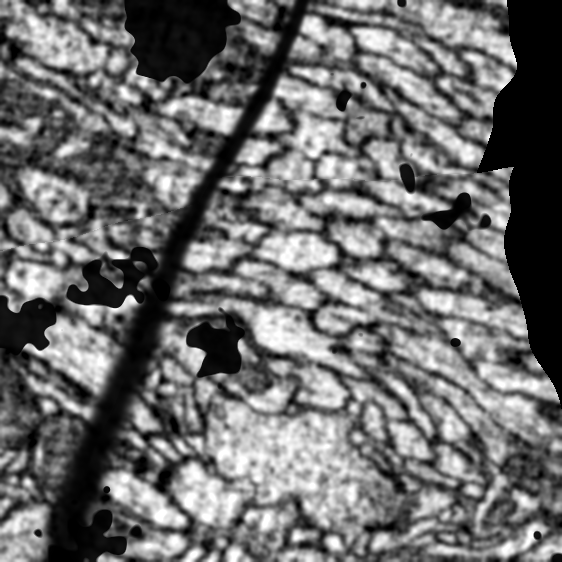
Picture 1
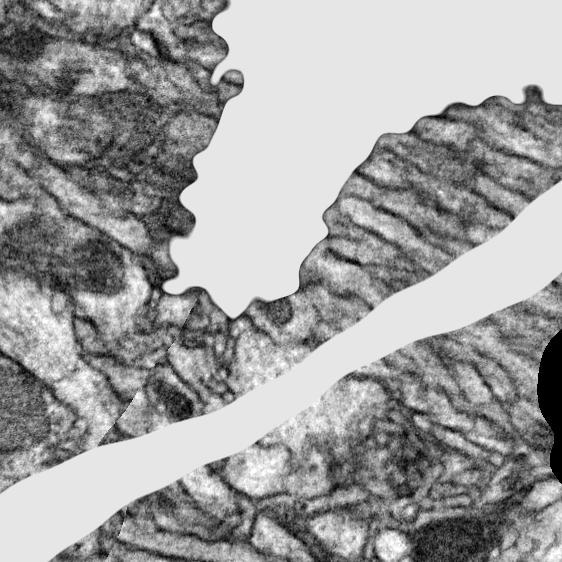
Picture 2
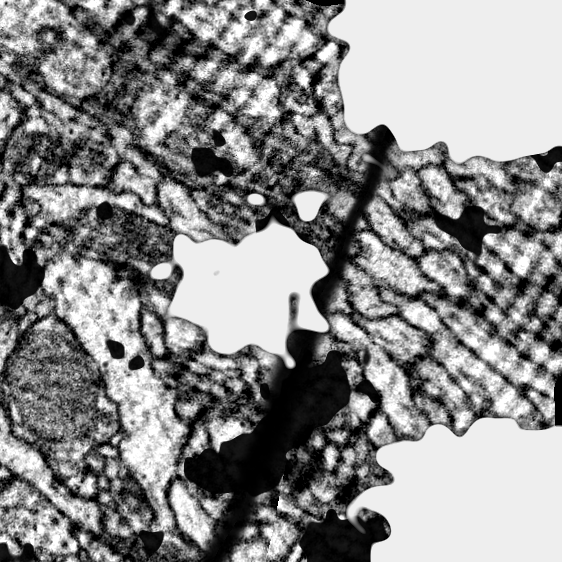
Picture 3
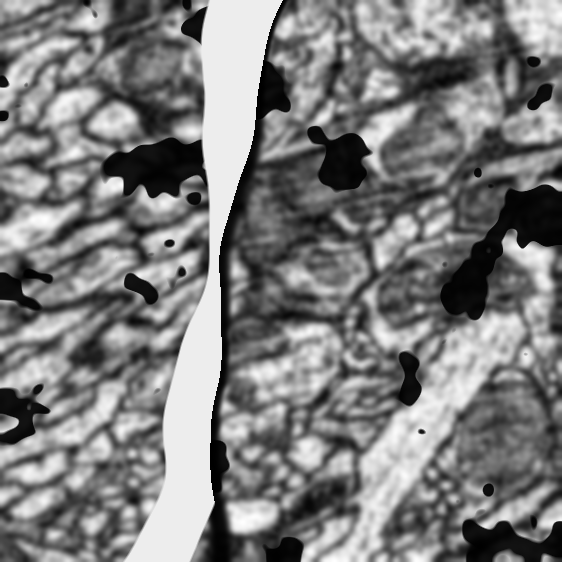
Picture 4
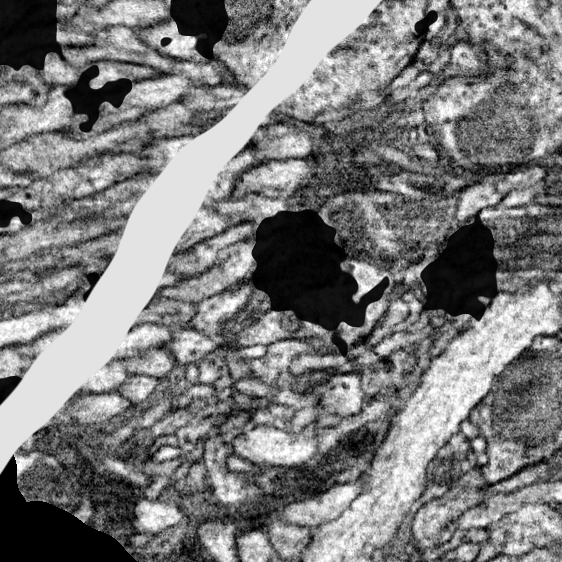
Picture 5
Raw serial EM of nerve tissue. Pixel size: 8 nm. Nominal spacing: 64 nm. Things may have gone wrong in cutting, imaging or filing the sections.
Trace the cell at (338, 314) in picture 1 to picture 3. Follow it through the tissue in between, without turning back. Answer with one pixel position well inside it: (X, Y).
(405, 341)

